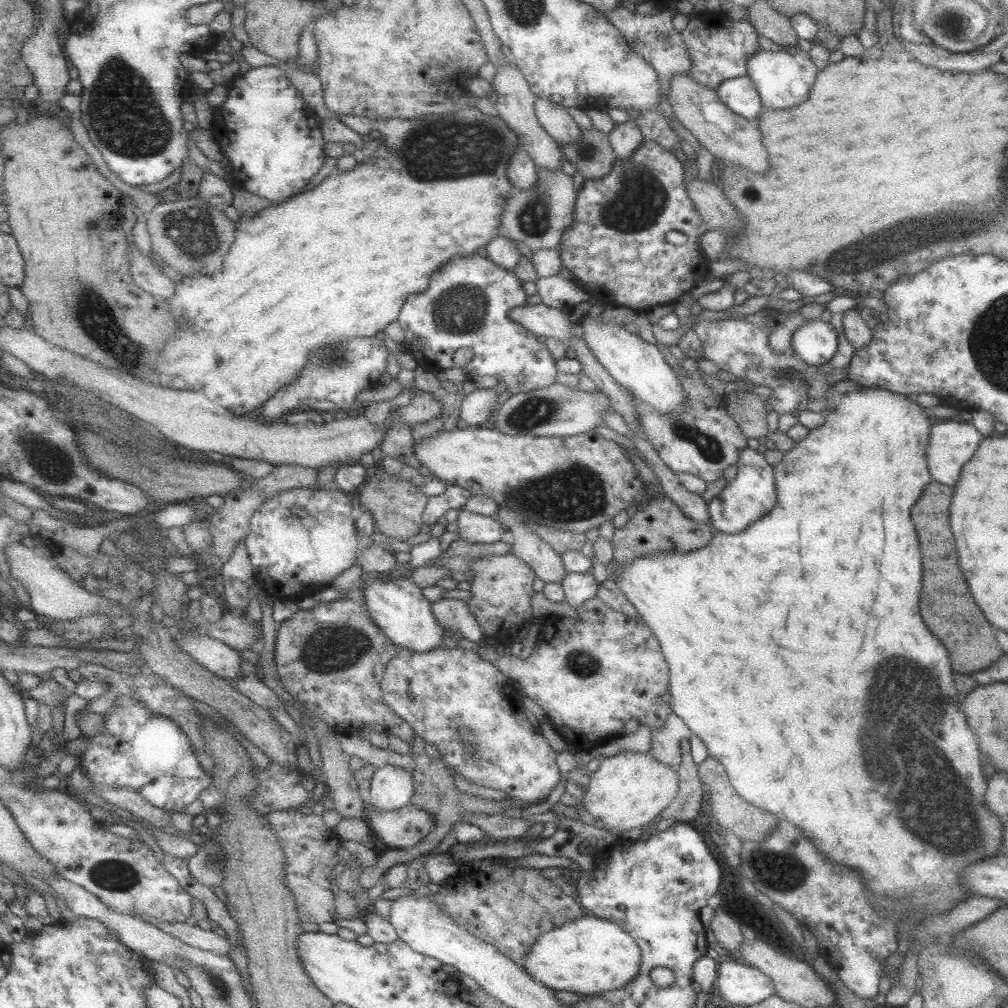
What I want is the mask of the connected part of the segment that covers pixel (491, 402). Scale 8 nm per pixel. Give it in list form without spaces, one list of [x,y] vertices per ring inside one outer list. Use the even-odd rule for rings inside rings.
[[[501,388],[475,389],[462,404],[462,419],[468,426],[479,427],[491,416],[491,410],[498,408],[497,400]]]

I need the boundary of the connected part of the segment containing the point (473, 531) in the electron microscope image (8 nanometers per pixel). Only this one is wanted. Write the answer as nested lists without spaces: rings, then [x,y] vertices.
[[[465,508],[459,510],[457,525],[459,538],[470,543],[495,544],[509,539],[507,531],[495,518]]]

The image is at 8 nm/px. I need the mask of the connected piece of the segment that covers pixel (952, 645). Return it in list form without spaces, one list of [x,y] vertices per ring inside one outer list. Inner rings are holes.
[[[931,482],[910,508],[910,518],[913,520],[918,544],[921,546],[921,618],[925,618],[923,622],[927,624],[927,628],[945,644],[953,671],[970,675],[975,670],[983,670],[997,662],[997,658],[1003,652],[995,642],[995,628],[985,622],[981,610],[967,592],[967,584],[957,568],[953,546],[955,542],[947,522],[947,508],[952,494],[953,487]],[[939,514],[945,514],[945,526],[937,524],[941,520]]]

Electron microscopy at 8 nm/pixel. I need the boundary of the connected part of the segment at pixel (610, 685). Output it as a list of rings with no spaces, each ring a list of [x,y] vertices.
[[[596,596],[585,599],[585,604],[576,609],[579,619],[556,616],[553,622],[551,617],[546,617],[532,654],[523,660],[501,655],[501,672],[522,687],[526,697],[544,710],[553,728],[567,743],[573,743],[579,752],[592,753],[593,749],[606,741],[619,739],[623,724],[631,718],[647,726],[649,732],[663,728],[667,716],[672,713],[668,690],[669,669],[650,628],[642,619],[629,618],[609,608]]]

